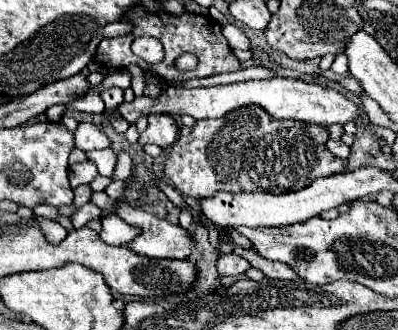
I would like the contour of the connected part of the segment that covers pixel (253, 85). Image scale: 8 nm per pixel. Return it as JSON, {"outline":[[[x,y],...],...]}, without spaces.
{"outline":[[[265,78],[265,80],[247,80],[247,82],[237,82],[237,84],[225,84],[225,86],[213,86],[213,88],[175,88],[169,86],[159,98],[151,100],[147,96],[135,98],[133,102],[123,102],[117,110],[119,114],[135,124],[139,116],[147,114],[189,114],[195,120],[203,118],[221,118],[237,108],[245,106],[261,106],[265,112],[269,112],[273,118],[291,118],[291,120],[303,120],[303,122],[313,122],[321,126],[331,126],[331,124],[345,124],[349,120],[355,120],[361,112],[359,108],[341,96],[337,90],[323,88],[317,84],[307,84],[303,80],[293,80],[293,78]]]}

